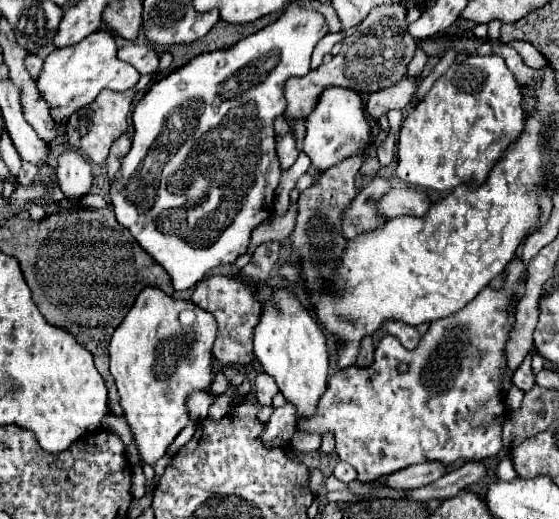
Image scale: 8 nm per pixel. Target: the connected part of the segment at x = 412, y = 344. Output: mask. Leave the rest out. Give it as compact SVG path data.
M387 322L387 324L383 324L383 328L385 328L389 334L397 336L407 350L417 348L419 338L421 338L419 332L417 332L417 328L411 328L409 324L401 324L401 322Z

